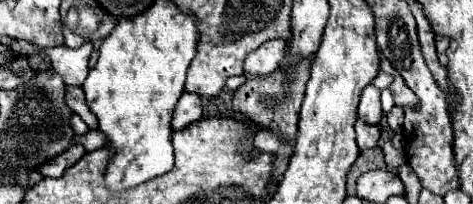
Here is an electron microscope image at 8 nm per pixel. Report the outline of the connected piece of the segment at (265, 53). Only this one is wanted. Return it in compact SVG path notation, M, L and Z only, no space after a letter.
M270 40L264 42L258 50L250 52L244 62L246 76L266 76L274 72L284 56L284 48L286 48L284 40Z

